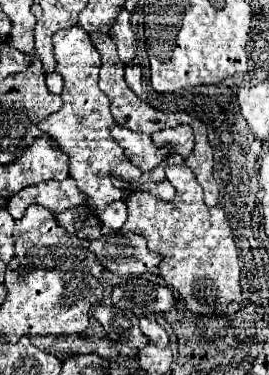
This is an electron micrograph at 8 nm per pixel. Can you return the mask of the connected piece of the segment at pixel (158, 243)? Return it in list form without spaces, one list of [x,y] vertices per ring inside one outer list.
[[[168,165],[166,179],[174,185],[176,197],[166,203],[158,197],[146,193],[134,193],[126,197],[128,205],[128,219],[122,231],[138,233],[148,241],[152,251],[158,251],[164,259],[160,263],[160,277],[174,289],[178,289],[180,297],[184,299],[186,307],[192,313],[200,315],[226,315],[226,307],[232,301],[242,301],[240,293],[234,289],[234,271],[230,271],[230,221],[222,207],[206,207],[202,197],[202,187],[194,179],[194,173],[186,165]]]

